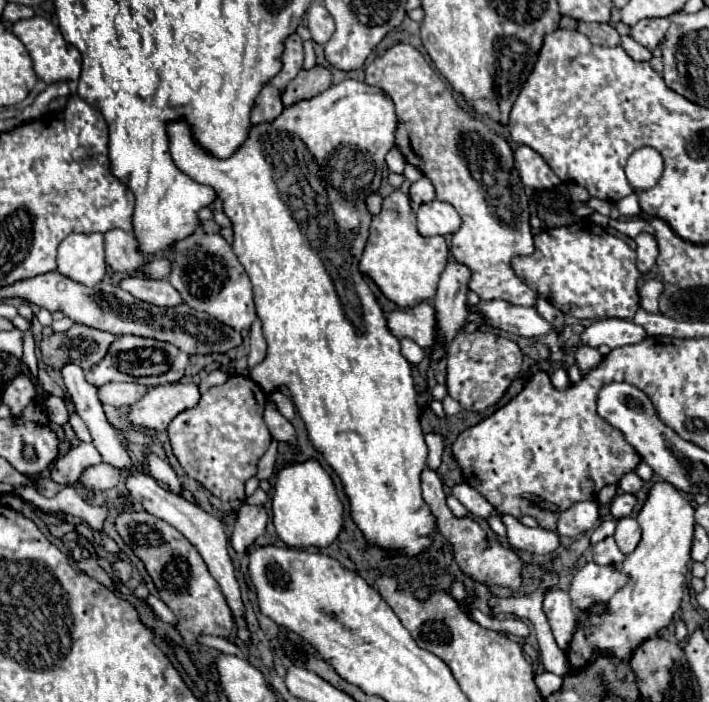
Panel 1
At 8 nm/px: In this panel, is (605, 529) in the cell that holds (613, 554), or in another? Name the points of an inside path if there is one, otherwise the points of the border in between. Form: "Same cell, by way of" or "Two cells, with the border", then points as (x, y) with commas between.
Two cells, with the border (592, 544), (599, 543), (600, 541), (606, 539), (606, 537), (614, 536)

